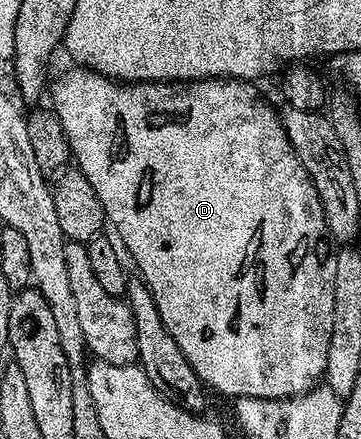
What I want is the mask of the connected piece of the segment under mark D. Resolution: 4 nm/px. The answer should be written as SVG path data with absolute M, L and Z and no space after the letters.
M74 65L71 68L71 71L64 72L55 83L53 80L49 84L48 99L50 95L51 101L54 102L52 110L57 115L60 125L68 137L70 154L77 170L82 171L84 177L88 177L88 185L92 185L92 189L96 189L96 197L100 197L100 205L106 214L106 223L109 226L114 226L115 233L122 238L123 244L121 243L121 246L124 248L124 251L124 246L126 246L127 253L134 258L134 263L138 266L139 271L137 271L137 274L152 293L152 297L156 301L156 309L160 309L160 321L164 321L164 329L168 329L172 341L176 341L176 345L180 345L180 353L184 353L188 365L192 365L192 369L196 369L196 373L201 377L203 384L211 392L219 391L220 394L227 395L230 401L237 401L239 399L293 399L305 392L314 390L315 387L323 382L326 366L328 365L328 345L332 337L334 282L336 281L335 252L333 250L330 251L332 243L328 238L324 209L322 208L320 197L316 193L316 185L312 185L312 177L308 177L308 169L304 169L304 165L298 160L292 145L288 141L286 130L282 124L281 114L277 110L274 112L270 108L268 100L261 99L258 96L258 91L254 88L257 86L253 82L237 77L211 77L209 79L191 79L189 81L115 81L81 65Z

